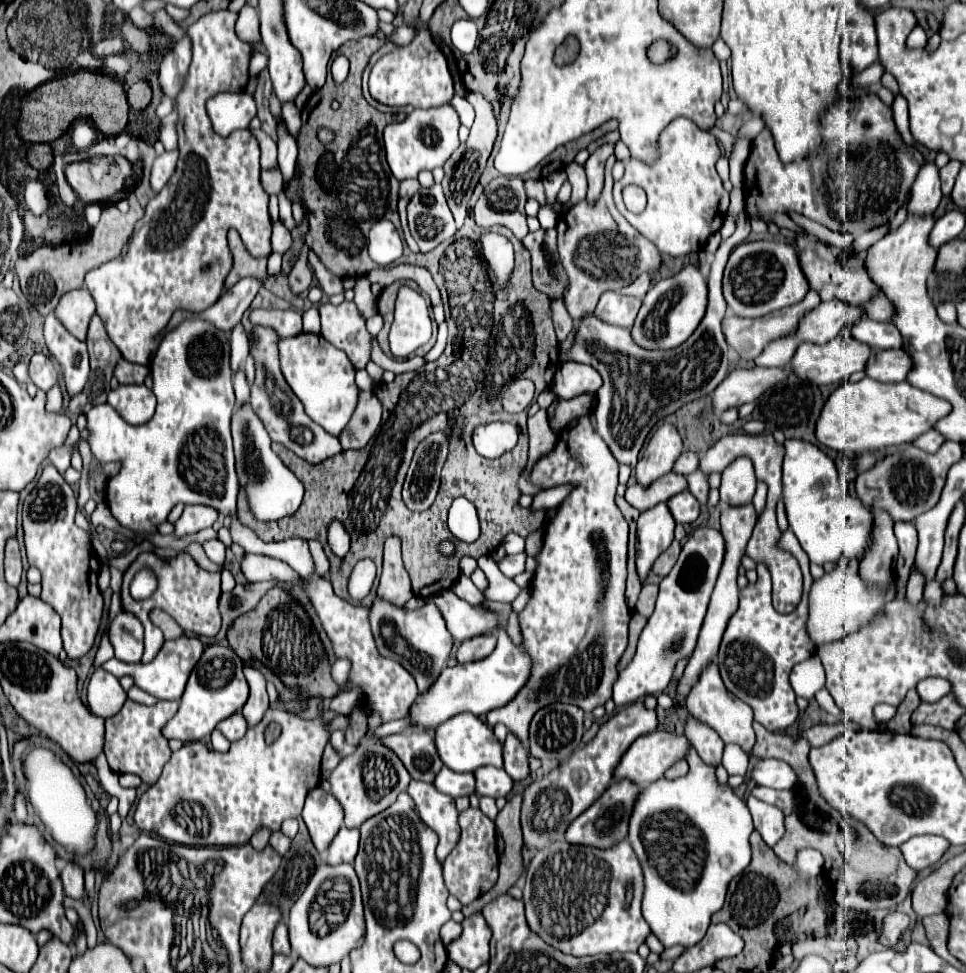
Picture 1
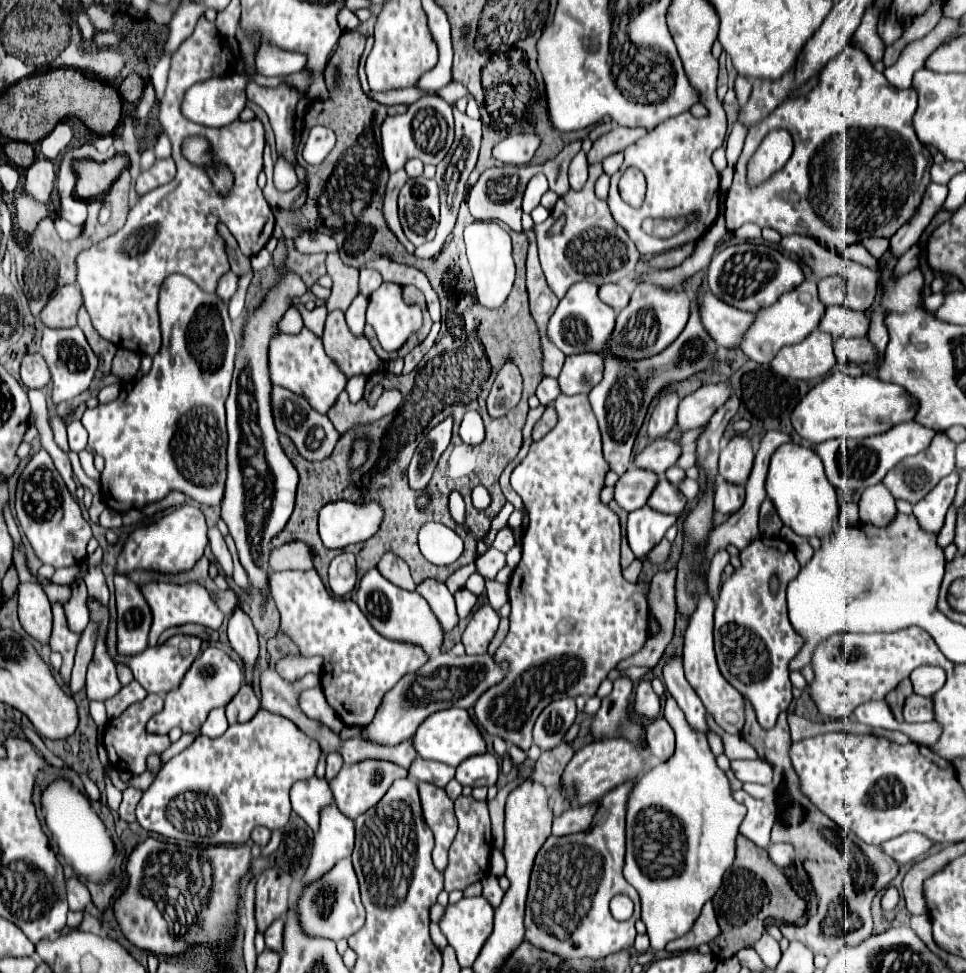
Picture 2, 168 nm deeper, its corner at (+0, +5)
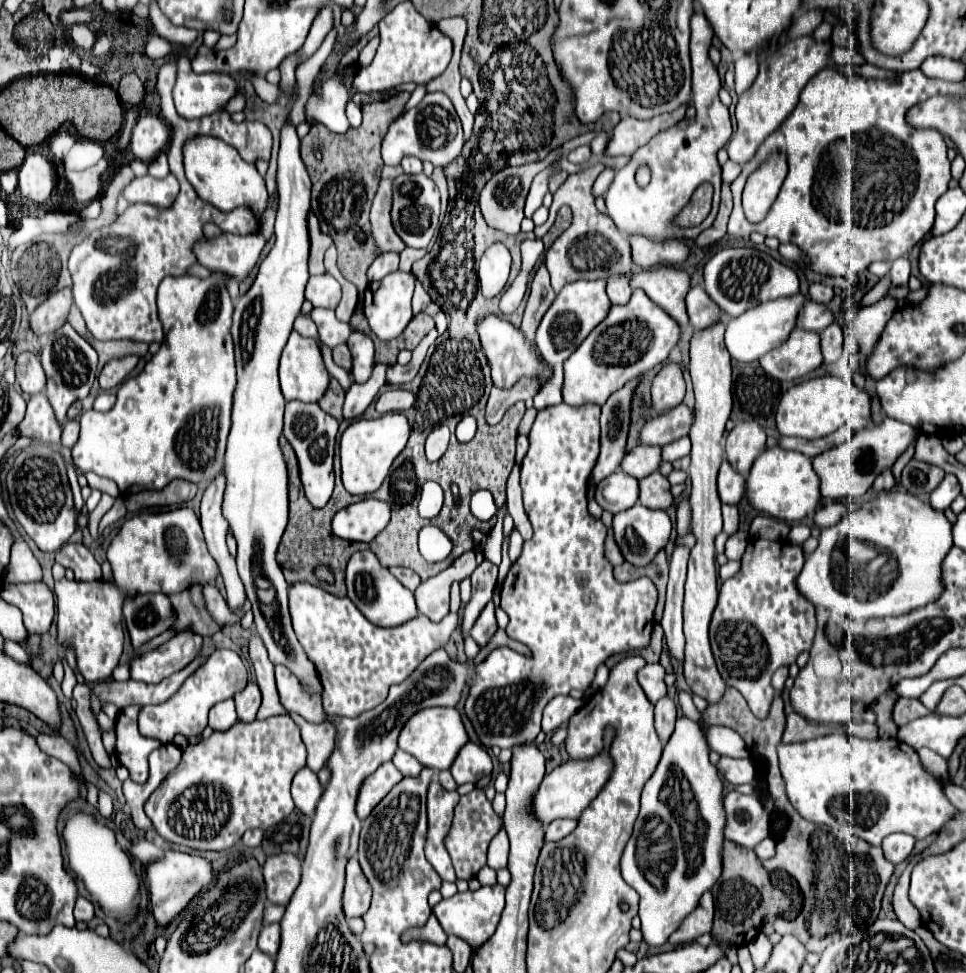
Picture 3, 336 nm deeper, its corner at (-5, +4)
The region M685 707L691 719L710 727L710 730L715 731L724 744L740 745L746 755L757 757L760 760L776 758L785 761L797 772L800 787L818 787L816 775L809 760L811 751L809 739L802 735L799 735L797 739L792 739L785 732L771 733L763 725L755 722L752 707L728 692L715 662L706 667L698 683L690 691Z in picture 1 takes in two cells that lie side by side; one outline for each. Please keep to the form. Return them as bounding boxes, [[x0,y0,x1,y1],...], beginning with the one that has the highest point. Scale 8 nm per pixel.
[[685,662,756,756],[751,722,818,787]]

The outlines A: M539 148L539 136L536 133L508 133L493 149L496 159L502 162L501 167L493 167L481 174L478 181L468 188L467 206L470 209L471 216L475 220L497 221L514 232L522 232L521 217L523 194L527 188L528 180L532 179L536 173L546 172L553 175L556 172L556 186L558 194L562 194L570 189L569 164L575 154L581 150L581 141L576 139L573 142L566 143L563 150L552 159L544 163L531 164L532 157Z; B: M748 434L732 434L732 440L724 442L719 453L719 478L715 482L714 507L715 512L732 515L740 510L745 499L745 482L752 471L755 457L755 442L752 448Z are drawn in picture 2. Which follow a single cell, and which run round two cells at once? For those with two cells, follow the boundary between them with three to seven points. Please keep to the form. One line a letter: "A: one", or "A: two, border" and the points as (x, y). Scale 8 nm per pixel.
A: two, border (530, 163), (516, 164), (502, 164)
B: two, border (719, 478), (732, 482), (744, 484)

